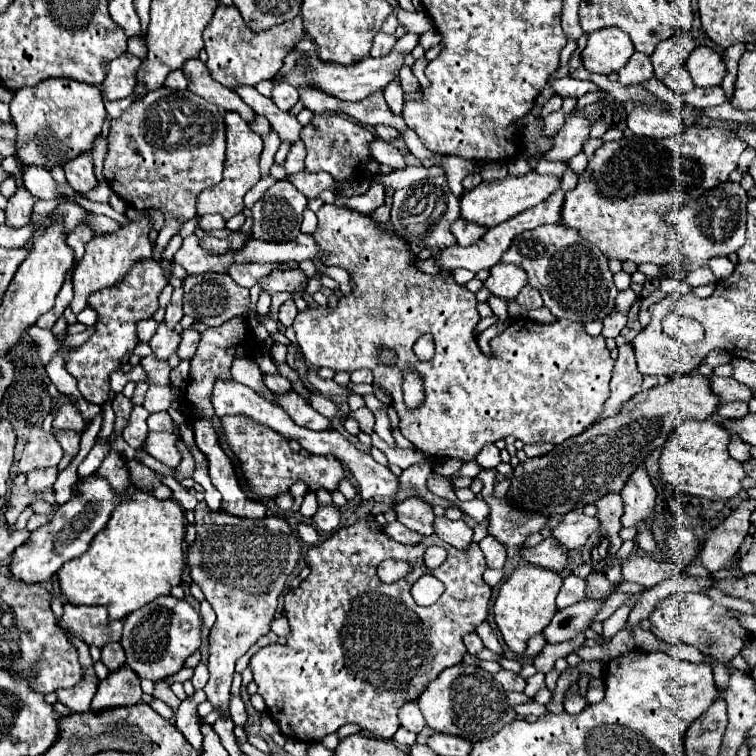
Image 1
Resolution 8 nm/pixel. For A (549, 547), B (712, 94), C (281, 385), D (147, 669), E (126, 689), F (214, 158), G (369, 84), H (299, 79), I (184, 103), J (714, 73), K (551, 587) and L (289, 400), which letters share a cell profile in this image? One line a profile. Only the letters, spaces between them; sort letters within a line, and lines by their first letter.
A
B
C
D
E
F I
G H
J
K
L

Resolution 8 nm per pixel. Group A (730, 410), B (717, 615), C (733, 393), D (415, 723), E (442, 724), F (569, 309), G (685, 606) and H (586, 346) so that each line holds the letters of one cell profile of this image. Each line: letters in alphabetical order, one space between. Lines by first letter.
A
B G
C
D
E
F
H

